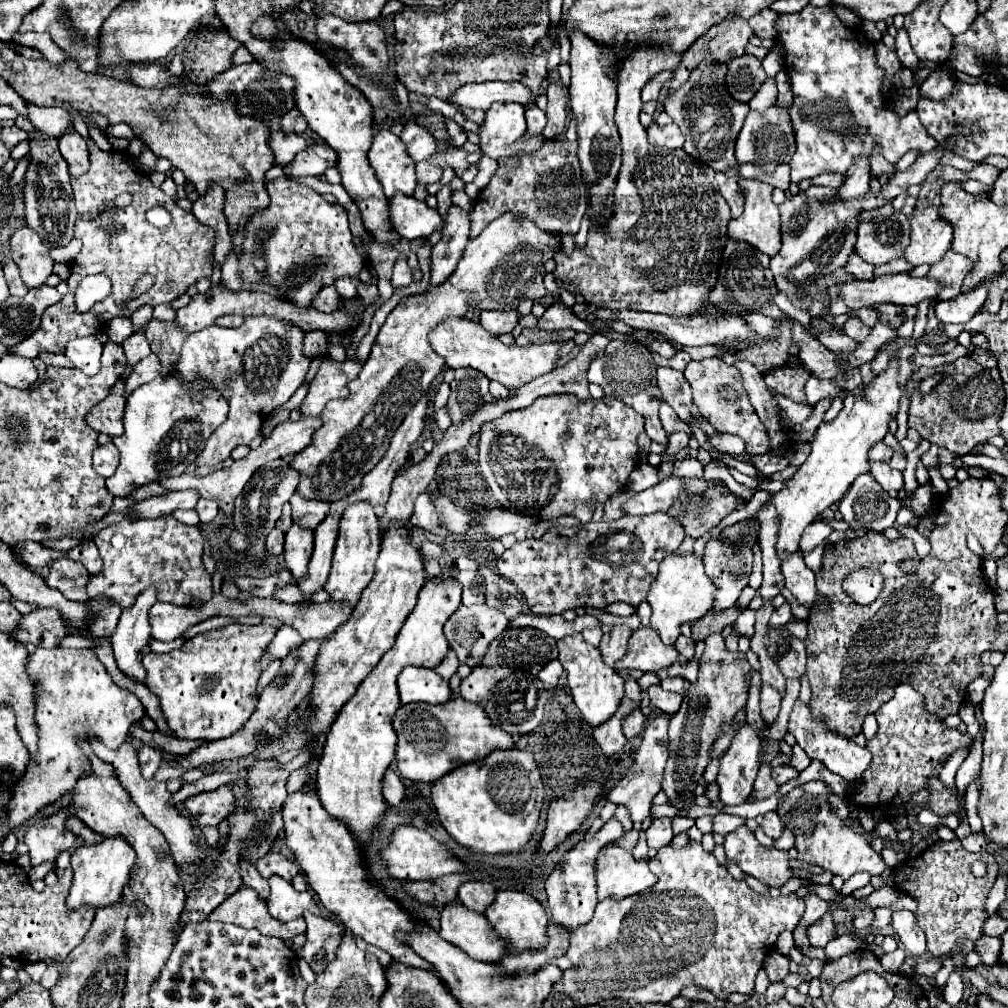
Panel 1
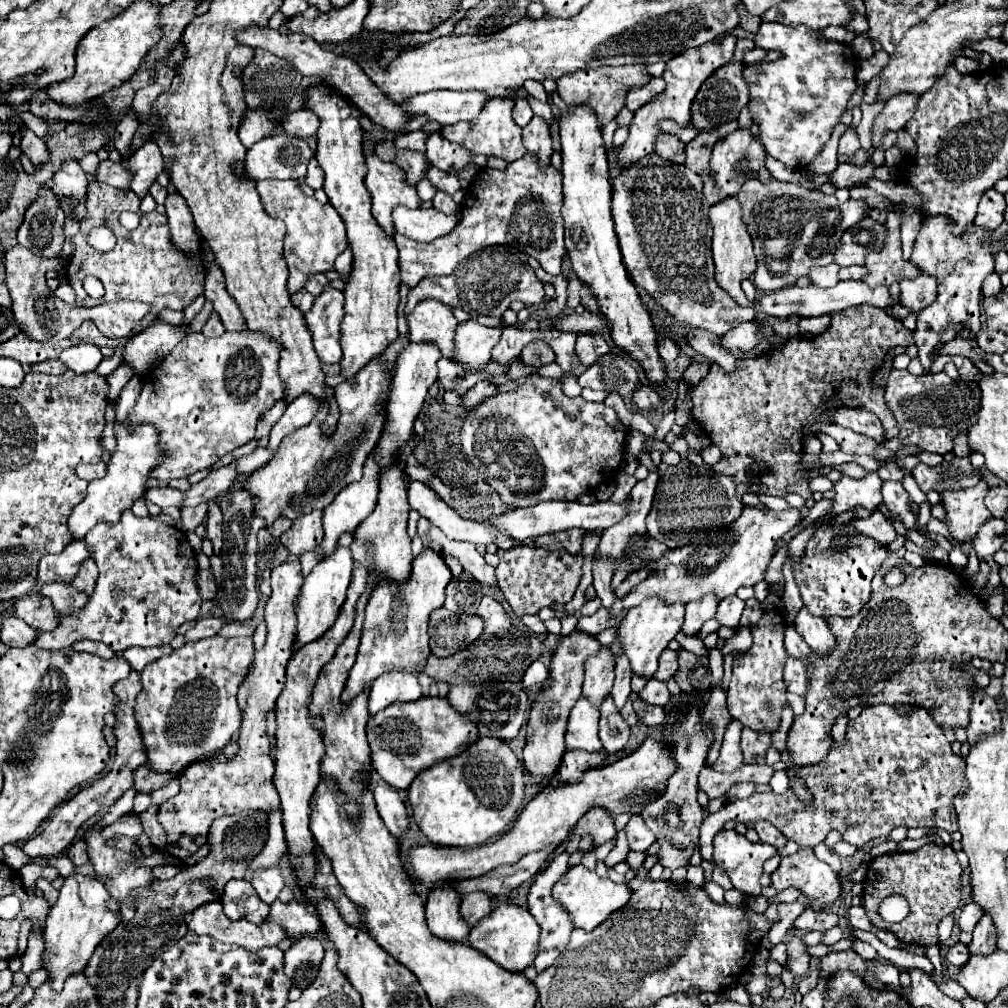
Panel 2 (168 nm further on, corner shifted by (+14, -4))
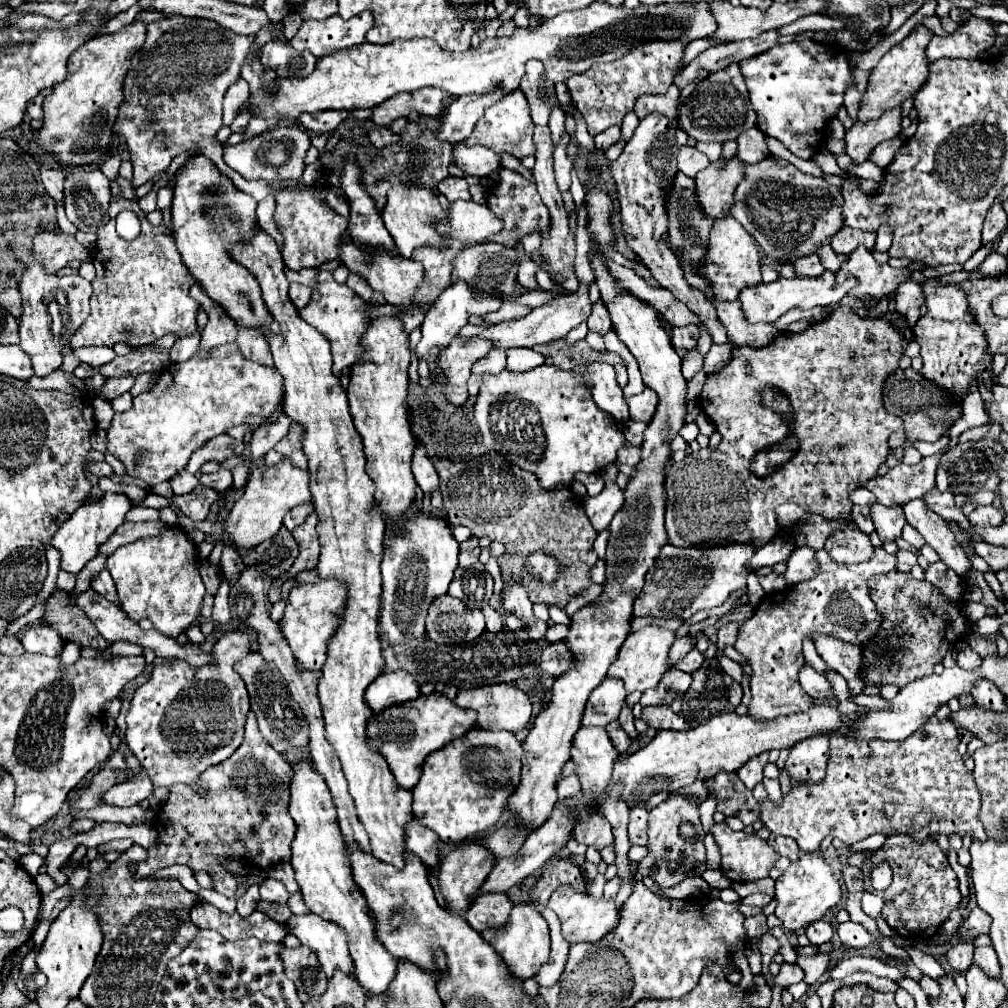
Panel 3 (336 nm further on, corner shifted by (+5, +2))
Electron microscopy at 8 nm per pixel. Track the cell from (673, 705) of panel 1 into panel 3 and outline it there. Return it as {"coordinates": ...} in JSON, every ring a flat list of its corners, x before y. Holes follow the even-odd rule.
{"coordinates":[[648,706,642,710,642,720,658,730,688,730,688,724,682,716,674,714,672,708]]}

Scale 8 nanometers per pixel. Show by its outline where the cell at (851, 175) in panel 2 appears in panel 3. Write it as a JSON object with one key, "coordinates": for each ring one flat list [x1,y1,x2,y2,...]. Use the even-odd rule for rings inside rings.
{"coordinates":[[896,134,892,140,886,140,886,142,878,144,878,146,874,148,874,152,870,154,870,160,872,160,876,166,886,168,886,166,890,164,890,160,894,158,896,150,898,150,902,144,904,144,904,136,902,136,902,134]]}

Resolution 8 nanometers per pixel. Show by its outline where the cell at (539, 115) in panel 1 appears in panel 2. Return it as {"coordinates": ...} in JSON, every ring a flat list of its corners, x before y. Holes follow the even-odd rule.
{"coordinates":[[517,98,515,108,513,108,513,120,515,120,515,124,521,126,521,128,525,128,531,118,533,118,533,110,527,104,527,100,525,98]]}

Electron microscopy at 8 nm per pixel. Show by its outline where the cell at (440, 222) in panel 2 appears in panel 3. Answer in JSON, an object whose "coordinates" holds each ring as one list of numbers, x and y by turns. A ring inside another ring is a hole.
{"coordinates":[[472,200,452,202,450,212,446,214,448,220,438,226,438,230,450,238,462,242,484,242,486,238,498,234,502,230,502,220,492,214,486,204,476,204]]}

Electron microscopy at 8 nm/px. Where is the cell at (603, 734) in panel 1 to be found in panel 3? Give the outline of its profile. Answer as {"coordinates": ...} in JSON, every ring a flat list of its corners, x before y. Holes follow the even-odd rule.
{"coordinates":[[566,762,562,766,562,778,558,780,556,790,558,790,560,800,574,798,574,796,578,796,578,792,582,792,582,788,578,784,578,778,574,776,574,762]]}

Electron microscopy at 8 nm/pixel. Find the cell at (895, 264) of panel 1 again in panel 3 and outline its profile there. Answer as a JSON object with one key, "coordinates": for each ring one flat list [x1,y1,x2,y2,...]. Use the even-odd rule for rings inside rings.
{"coordinates":[[828,242,824,244,822,250,818,250,818,256,820,256,824,268,830,270,830,272,836,272,836,270,840,268,840,264,844,262,844,258,846,258,846,256,842,256,842,254,836,254,836,252,830,248]]}

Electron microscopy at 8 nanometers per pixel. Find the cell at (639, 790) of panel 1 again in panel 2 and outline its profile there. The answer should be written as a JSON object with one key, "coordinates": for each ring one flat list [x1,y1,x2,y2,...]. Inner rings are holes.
{"coordinates":[[593,806,575,826,575,834,585,836,591,834,595,840,595,846,605,844,607,840,615,838,617,828,615,828,615,818,605,810,603,806]]}

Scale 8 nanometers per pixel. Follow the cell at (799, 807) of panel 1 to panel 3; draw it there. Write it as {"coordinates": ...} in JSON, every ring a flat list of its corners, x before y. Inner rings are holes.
{"coordinates":[[802,854,800,860,792,862,790,868,776,880,774,900,778,902,778,906,774,914,782,920,786,930,796,932,800,928,806,928,810,922,820,920,826,914,826,910,840,902,840,898,842,898,840,880,834,876,828,862,818,854]]}

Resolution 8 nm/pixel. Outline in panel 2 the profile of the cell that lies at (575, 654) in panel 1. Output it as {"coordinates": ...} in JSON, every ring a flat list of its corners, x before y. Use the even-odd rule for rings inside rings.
{"coordinates":[[585,696,577,700,577,704,571,708,569,724,565,742,567,748,581,748,581,750,601,750,601,742,597,736,597,724,599,724,599,708,593,706]]}

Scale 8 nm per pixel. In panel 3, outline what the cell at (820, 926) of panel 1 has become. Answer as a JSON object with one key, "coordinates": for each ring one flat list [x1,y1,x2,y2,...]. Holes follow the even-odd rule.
{"coordinates":[[784,962,782,968,780,968,780,974,772,978,770,986,788,988,788,986,792,986,792,984,796,984,796,982,802,982,802,980,804,980,802,968,800,968,798,964,788,964,788,962]]}

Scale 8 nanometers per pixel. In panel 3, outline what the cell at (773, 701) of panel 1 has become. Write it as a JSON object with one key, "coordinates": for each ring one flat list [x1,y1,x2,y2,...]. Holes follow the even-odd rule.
{"coordinates":[[762,754,762,756,756,756,754,760,748,760,736,774,738,774,738,778,744,782,744,786,746,788,754,788,756,784,760,784,762,782,762,770,764,770,764,766,766,766,766,762,768,762,768,754]]}

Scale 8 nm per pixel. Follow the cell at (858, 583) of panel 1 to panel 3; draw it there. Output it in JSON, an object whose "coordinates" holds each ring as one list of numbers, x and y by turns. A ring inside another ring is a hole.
{"coordinates":[[876,548,874,560,868,560,866,564,850,564,850,566,848,564,834,564,826,550,818,550,814,558,816,558,816,562,820,566,820,570,818,570,818,574,814,578,802,580,796,586,790,586,790,588,786,588,782,592,766,594,762,598,762,602,758,604,756,614,748,622,744,622,740,632,738,632,738,640,736,640,734,648,738,652,742,652,746,658,750,658,750,666,752,666,752,682,750,682,752,702,750,702,748,708,750,708,750,716,754,716,756,720,772,720,776,716,804,712,804,710,812,708,814,700,802,690,800,680,798,680,798,672,806,664,804,654,802,654,804,638,814,640,814,634,820,632,820,634,838,638,838,640,848,642,848,644,866,646,872,640,872,636,878,632,880,624,882,624,882,616,880,616,878,608,874,606,874,602,870,600,866,582,876,572,894,570,896,568,896,556,890,556,884,548]]}

